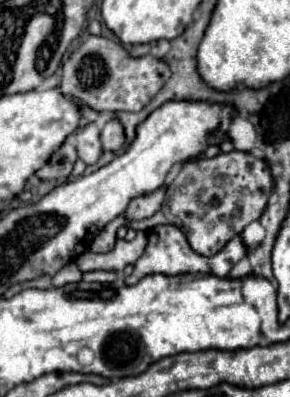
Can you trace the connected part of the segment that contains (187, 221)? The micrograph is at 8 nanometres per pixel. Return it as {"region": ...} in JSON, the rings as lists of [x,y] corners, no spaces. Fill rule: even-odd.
{"region":[[[233,150],[215,158],[199,158],[195,162],[185,162],[179,174],[169,182],[163,206],[151,218],[139,222],[125,222],[125,218],[121,216],[119,220],[121,226],[129,226],[135,230],[149,230],[161,224],[179,226],[179,230],[183,230],[191,248],[197,254],[211,256],[217,254],[235,234],[241,234],[249,222],[259,220],[261,212],[267,206],[271,190],[273,178],[269,172],[269,164],[249,152]]]}

